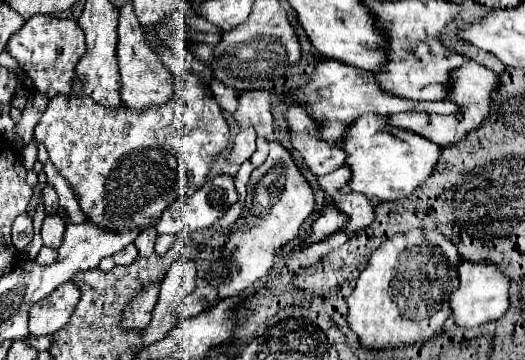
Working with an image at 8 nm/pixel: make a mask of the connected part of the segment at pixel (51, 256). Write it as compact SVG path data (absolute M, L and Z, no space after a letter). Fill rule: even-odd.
M41 248L39 250L39 254L37 254L37 258L35 258L35 262L37 264L41 264L41 266L49 266L49 264L53 264L57 260L57 250L51 250L51 248Z

